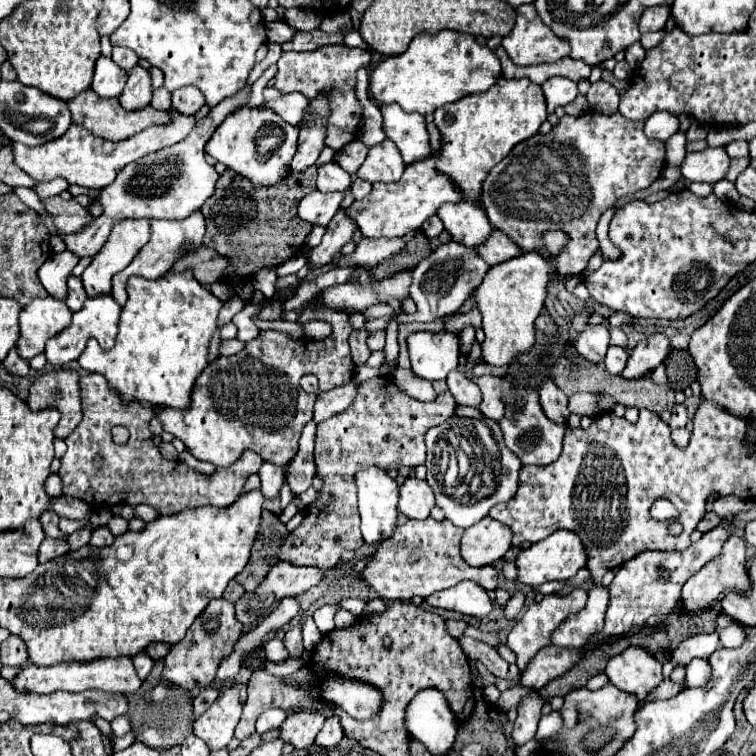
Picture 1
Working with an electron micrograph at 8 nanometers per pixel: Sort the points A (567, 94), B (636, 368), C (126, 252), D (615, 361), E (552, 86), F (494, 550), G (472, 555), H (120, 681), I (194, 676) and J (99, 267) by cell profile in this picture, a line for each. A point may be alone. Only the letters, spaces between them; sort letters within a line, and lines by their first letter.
A E
B
C J
D
F G
H
I

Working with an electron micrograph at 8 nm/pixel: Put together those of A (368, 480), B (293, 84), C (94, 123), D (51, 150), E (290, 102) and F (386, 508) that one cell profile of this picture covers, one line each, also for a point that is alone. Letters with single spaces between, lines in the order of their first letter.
A F
B
C
D
E

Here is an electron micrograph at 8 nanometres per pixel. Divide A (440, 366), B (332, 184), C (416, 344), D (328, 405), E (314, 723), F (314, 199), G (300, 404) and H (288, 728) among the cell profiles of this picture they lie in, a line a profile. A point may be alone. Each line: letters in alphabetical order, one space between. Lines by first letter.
A C
B
D
E H
F
G

